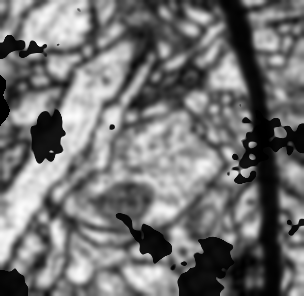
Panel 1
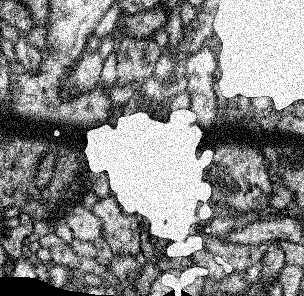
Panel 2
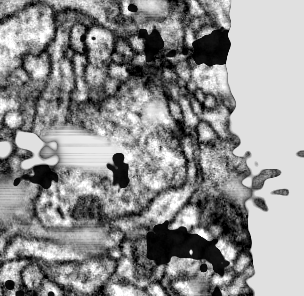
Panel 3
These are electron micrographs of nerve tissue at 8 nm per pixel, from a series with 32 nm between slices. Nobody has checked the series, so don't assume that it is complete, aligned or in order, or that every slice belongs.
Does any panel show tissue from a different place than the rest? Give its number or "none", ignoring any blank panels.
none

